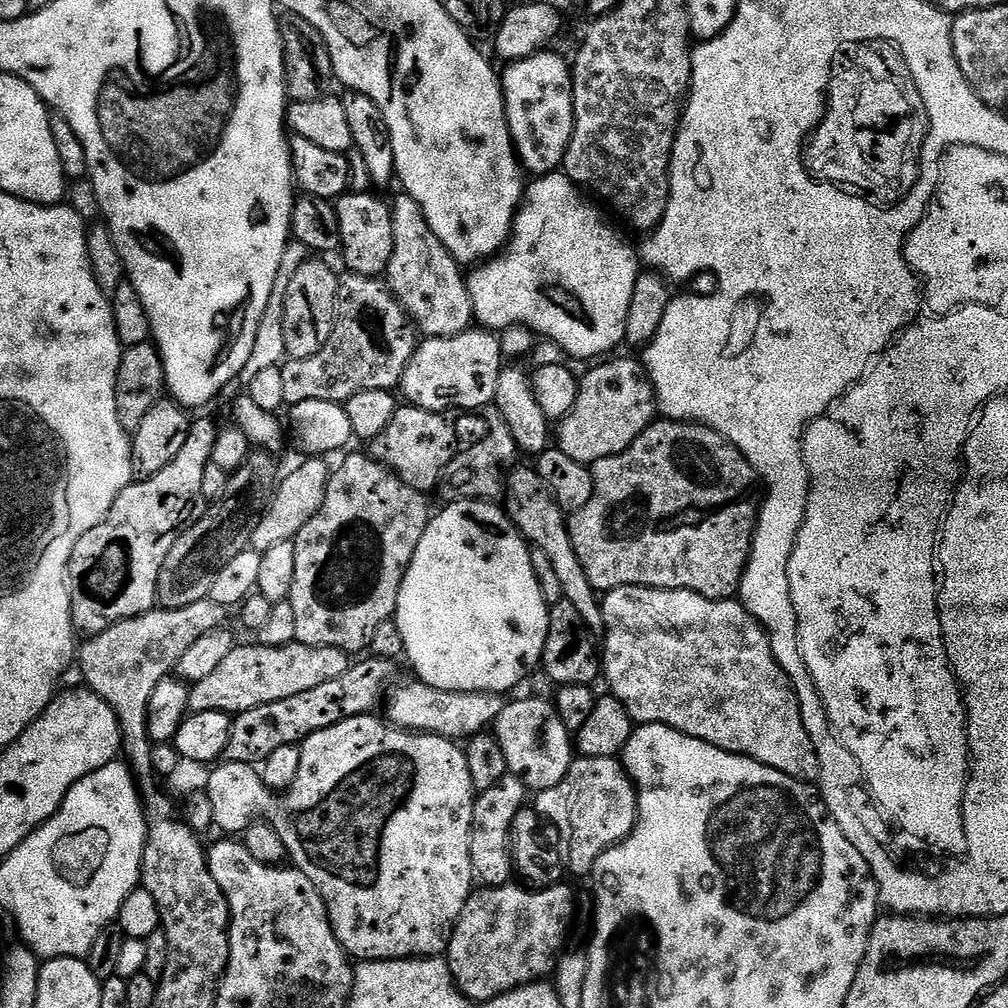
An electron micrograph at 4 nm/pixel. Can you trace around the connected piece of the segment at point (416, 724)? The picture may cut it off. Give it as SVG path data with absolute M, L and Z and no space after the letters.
M423 682L415 683L405 688L393 687L386 696L387 723L405 732L419 732L464 742L491 729L506 703L505 697L498 692L447 692Z

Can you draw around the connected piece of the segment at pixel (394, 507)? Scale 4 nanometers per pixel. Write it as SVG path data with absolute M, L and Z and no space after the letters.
M356 452L353 456L347 456L343 457L345 460L337 468L334 468L328 477L328 489L318 514L314 514L310 518L310 522L306 522L306 526L302 526L302 530L296 535L294 541L296 546L294 550L294 586L290 590L287 600L294 606L296 643L306 646L330 646L349 654L355 654L355 652L362 651L363 648L365 651L371 645L374 630L378 630L378 626L382 626L382 622L395 617L400 587L404 581L406 570L414 558L414 550L418 550L418 542L422 542L422 534L428 525L430 511L428 512L428 504L424 501L427 500L425 493L414 490L409 484L399 480L389 468L372 459L371 455L364 453L363 456L362 453Z

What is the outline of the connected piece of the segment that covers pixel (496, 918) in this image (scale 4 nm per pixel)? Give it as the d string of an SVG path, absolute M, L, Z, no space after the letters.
M509 882L503 888L485 888L473 891L469 896L456 928L452 941L448 943L446 959L452 982L468 1000L483 1002L493 1000L515 988L543 981L553 975L558 959L565 951L564 943L572 932L576 920L576 896L564 885L556 882L539 890L529 890L516 882Z

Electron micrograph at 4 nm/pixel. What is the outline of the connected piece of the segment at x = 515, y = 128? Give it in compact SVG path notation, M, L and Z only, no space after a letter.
M553 50L539 52L525 60L513 60L502 72L504 109L512 147L525 173L539 178L557 171L564 163L570 138L574 134L574 102L569 61Z

